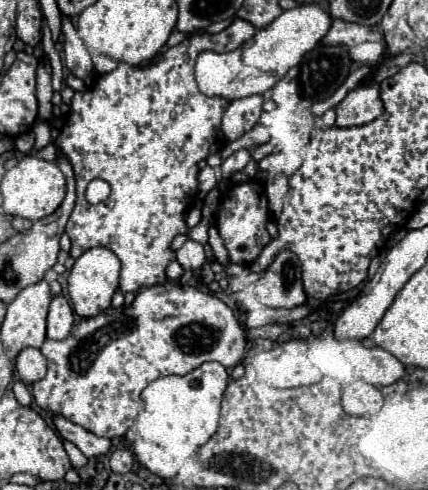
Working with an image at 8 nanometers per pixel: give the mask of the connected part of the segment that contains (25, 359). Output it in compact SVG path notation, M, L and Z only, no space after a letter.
M26 347L16 357L16 371L24 383L34 383L46 375L46 357L40 349Z

